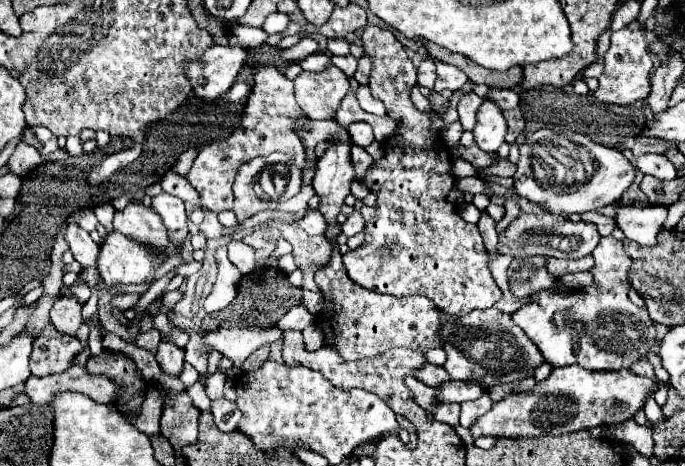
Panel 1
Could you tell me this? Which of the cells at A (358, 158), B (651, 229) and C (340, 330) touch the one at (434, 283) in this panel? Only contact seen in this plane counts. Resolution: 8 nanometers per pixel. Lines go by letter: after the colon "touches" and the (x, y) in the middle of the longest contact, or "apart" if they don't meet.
A: touches (367, 171)
B: apart
C: touches (385, 293)

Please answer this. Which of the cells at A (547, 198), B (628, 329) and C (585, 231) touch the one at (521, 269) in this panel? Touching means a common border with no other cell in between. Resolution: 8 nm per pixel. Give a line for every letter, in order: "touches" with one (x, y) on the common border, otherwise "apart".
A: apart
B: touches (537, 291)
C: touches (530, 255)

